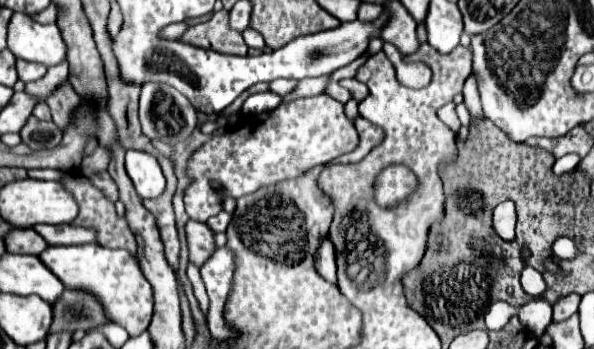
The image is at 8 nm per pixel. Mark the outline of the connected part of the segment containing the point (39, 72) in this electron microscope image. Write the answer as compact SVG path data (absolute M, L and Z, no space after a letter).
M17 59L17 73L19 73L19 79L23 83L29 83L29 81L37 81L45 75L47 67L43 63L31 63L31 61L23 61L23 59Z

